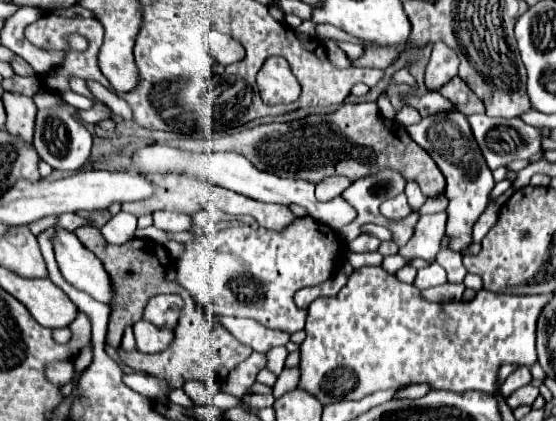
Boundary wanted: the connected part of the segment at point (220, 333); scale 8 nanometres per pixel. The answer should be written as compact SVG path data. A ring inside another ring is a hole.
M195 305L195 309L191 313L187 313L179 319L179 325L175 329L175 339L169 345L169 349L165 349L157 355L145 355L139 351L125 353L123 349L119 351L121 359L133 371L163 377L171 383L171 387L181 387L183 381L187 381L187 379L199 379L207 385L207 389L211 393L215 393L215 387L219 387L219 383L223 383L227 373L241 361L245 361L251 353L253 353L253 349L243 345L241 341L237 341L221 323L213 323L213 317L201 305Z

